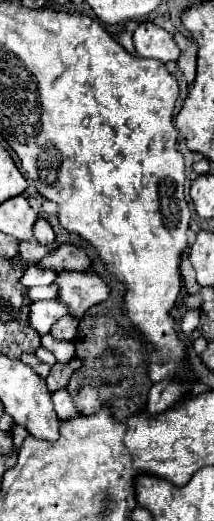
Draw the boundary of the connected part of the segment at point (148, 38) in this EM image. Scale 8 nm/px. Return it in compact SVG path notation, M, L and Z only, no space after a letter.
M140 23L136 29L134 29L134 47L136 47L136 53L140 57L150 57L150 59L158 59L158 61L178 61L180 57L180 49L174 41L174 37L154 25L154 23Z

